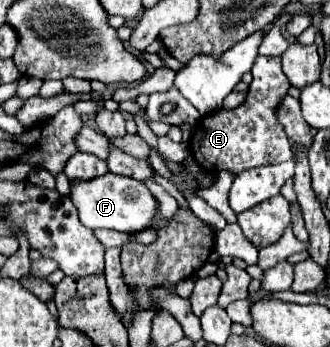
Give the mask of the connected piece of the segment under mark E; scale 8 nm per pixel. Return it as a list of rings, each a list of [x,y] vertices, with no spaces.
[[[257,56],[251,74],[253,79],[249,84],[249,96],[239,108],[219,110],[197,124],[193,132],[191,154],[203,170],[231,170],[239,174],[247,168],[279,164],[293,158],[289,138],[275,118],[275,106],[279,106],[279,98],[283,98],[283,94],[289,90],[289,80],[281,70],[281,58]]]

